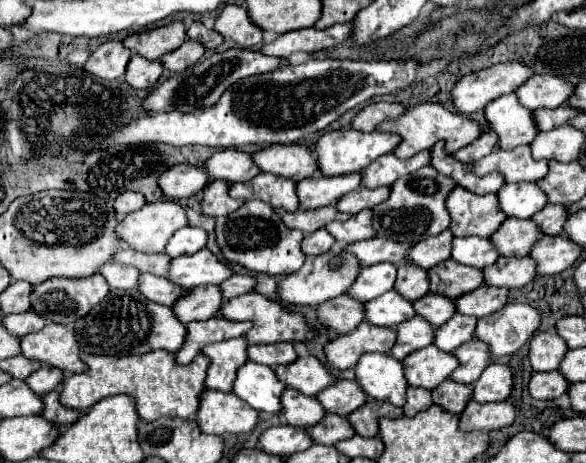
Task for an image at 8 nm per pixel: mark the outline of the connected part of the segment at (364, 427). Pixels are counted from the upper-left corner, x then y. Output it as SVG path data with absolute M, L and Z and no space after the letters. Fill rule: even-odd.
M370 400L368 404L364 404L356 412L352 412L348 416L348 420L350 420L352 428L356 430L356 434L360 434L364 438L372 438L372 436L378 436L378 420L382 416L402 418L404 414L402 414L402 408L396 408L394 404Z

